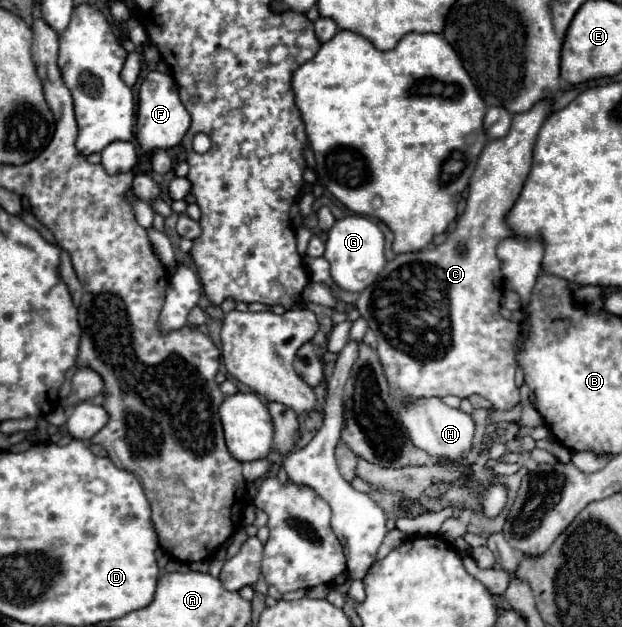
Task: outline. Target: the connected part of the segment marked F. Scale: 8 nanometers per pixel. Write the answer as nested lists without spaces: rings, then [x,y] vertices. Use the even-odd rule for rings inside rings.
[[[152,70],[140,86],[138,92],[138,118],[136,118],[136,138],[142,152],[150,156],[154,150],[168,150],[182,142],[186,130],[190,128],[190,114],[178,98],[178,88],[170,74]]]

